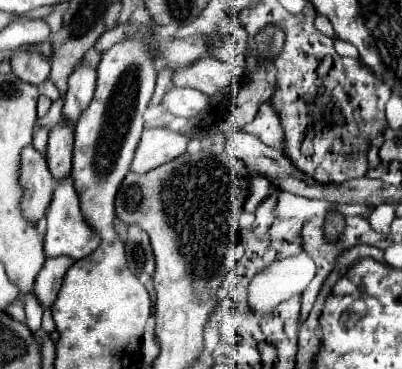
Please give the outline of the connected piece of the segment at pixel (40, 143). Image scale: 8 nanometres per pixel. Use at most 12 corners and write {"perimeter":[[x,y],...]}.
{"perimeter":[[36,126],[34,148],[46,158],[48,130]]}

